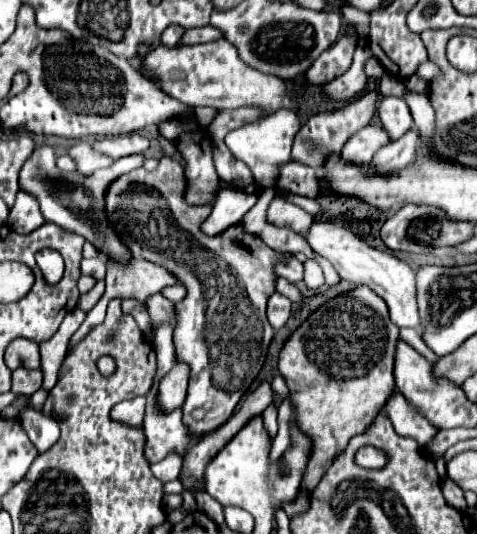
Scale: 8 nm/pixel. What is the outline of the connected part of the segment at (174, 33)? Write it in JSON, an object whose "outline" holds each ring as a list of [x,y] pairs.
{"outline":[[[169,25],[165,31],[163,31],[163,35],[161,35],[161,43],[163,45],[167,45],[167,47],[173,47],[175,43],[179,43],[179,37],[183,35],[183,29],[179,29],[179,25]]]}

